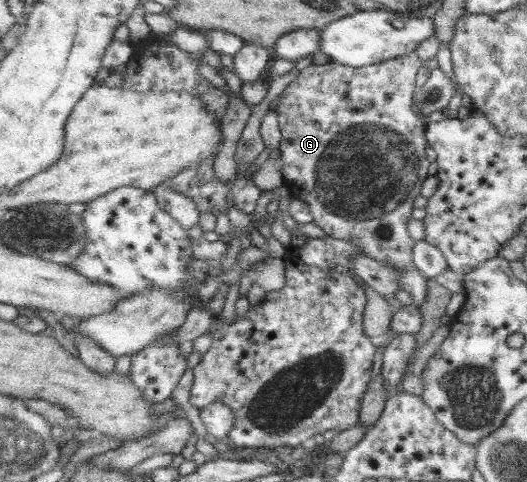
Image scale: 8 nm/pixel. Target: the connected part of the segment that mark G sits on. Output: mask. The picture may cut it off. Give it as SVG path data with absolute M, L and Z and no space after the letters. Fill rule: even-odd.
M416 51L391 58L390 60L356 68L355 66L346 66L333 61L325 64L312 64L307 66L297 77L284 89L274 103L274 108L279 116L280 128L283 134L280 152L283 160L282 174L284 174L285 187L288 188L290 198L296 198L306 202L309 205L314 223L322 229L326 235L332 238L352 242L360 248L360 253L374 258L384 264L392 264L399 270L399 277L403 282L402 290L408 292L414 304L422 310L421 306L425 303L429 288L428 278L423 275L421 270L416 267L413 258L413 249L416 247L416 240L409 233L408 224L412 219L412 210L416 208L416 198L420 197L420 190L424 180L428 178L428 168L430 160L426 156L426 146L428 143L427 123L420 117L419 111L415 106L416 76L420 72L424 61L419 57Z

